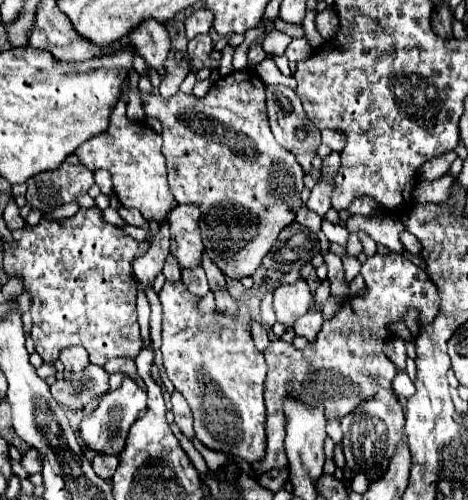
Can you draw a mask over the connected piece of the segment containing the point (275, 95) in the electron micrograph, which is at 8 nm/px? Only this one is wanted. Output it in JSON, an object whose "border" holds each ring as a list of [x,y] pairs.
{"border":[[[266,85],[266,109],[268,109],[268,121],[270,121],[276,141],[284,149],[288,149],[298,159],[302,169],[308,173],[312,169],[310,161],[316,157],[316,149],[322,141],[320,141],[320,131],[306,117],[298,95],[284,85]]]}

